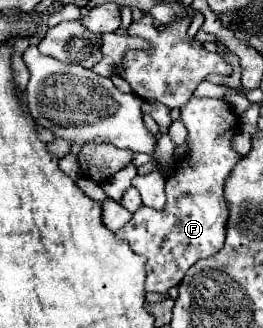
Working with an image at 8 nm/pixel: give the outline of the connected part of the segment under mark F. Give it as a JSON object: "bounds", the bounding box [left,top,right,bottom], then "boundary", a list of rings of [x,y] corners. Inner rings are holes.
{"bounds":[116,98,242,294],"boundary":[[[190,98],[182,108],[180,120],[188,128],[190,152],[176,162],[172,176],[166,180],[166,206],[162,210],[140,206],[132,220],[116,232],[118,238],[130,244],[132,252],[146,256],[146,292],[158,294],[178,286],[192,264],[216,254],[224,246],[228,224],[224,184],[242,158],[232,148],[240,126],[238,116],[224,98]]]}

